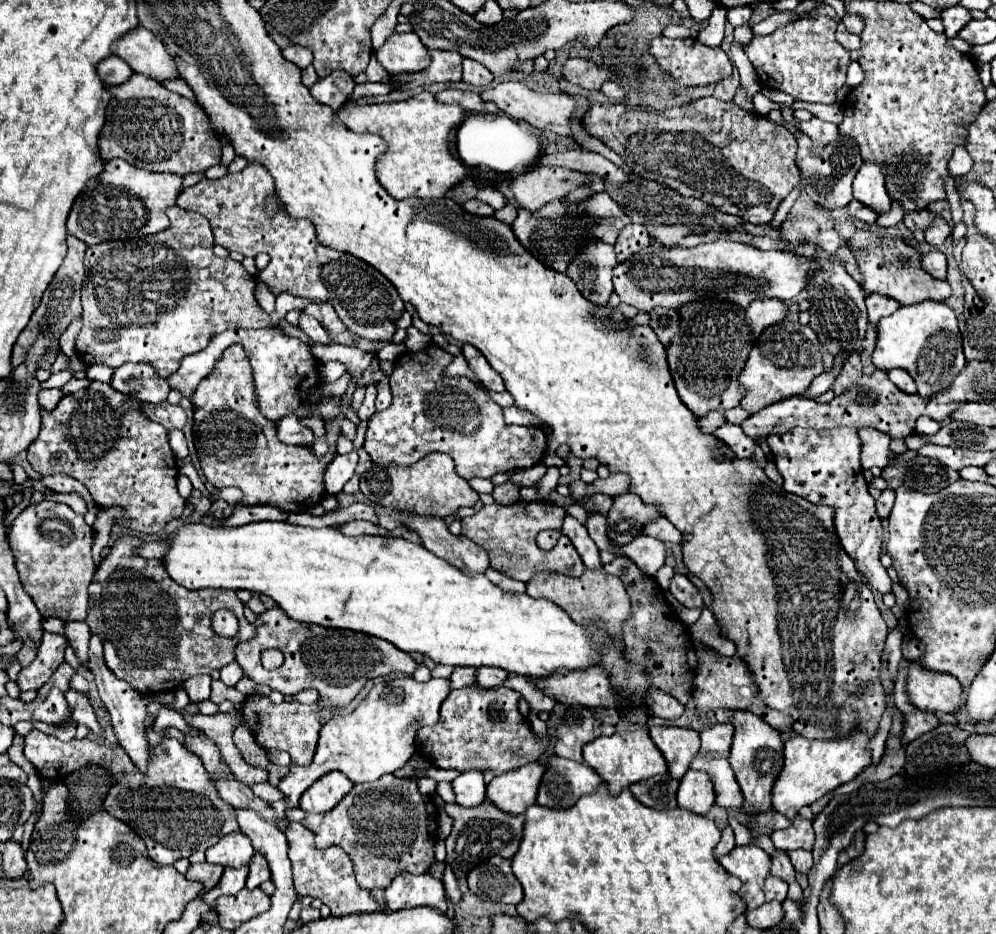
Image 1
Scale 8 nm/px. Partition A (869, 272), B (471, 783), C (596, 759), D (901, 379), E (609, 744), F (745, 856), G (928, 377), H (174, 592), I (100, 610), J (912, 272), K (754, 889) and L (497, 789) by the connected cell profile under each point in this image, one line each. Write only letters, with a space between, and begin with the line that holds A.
A J
B
C E
D
F K
G
H I
L

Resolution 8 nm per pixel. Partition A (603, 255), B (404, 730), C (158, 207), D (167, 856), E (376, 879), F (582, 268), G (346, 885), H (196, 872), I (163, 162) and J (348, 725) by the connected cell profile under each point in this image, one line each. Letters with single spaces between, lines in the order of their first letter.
A F
B J
C
D
E
G
H
I

